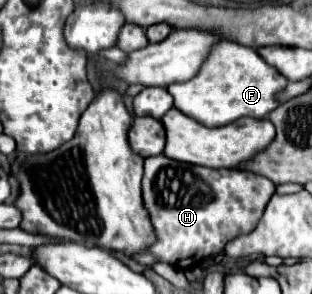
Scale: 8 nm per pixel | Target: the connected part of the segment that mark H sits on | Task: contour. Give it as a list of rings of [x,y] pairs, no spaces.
[[[164,154],[146,158],[142,196],[158,234],[158,242],[150,246],[148,252],[180,270],[220,254],[226,242],[254,230],[274,194],[274,188],[276,186],[268,178],[248,170],[192,166],[170,160]]]

